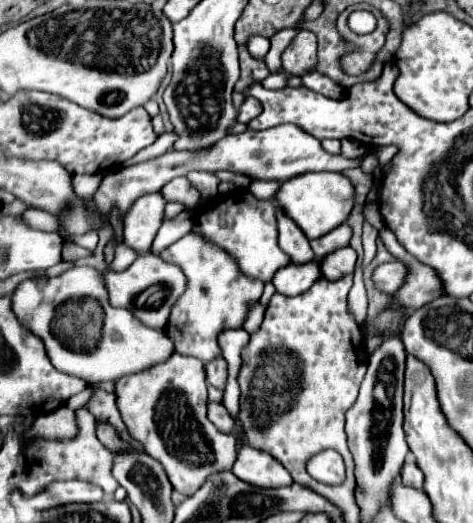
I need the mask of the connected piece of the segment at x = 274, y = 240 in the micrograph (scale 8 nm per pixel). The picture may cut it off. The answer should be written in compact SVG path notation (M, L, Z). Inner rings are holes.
M236 190L228 196L220 196L220 200L206 204L198 218L202 218L202 222L196 222L192 232L200 232L210 244L224 248L230 256L234 256L240 272L252 280L270 282L274 272L290 262L290 258L284 256L284 252L278 248L276 206L272 200L258 200L246 190Z

